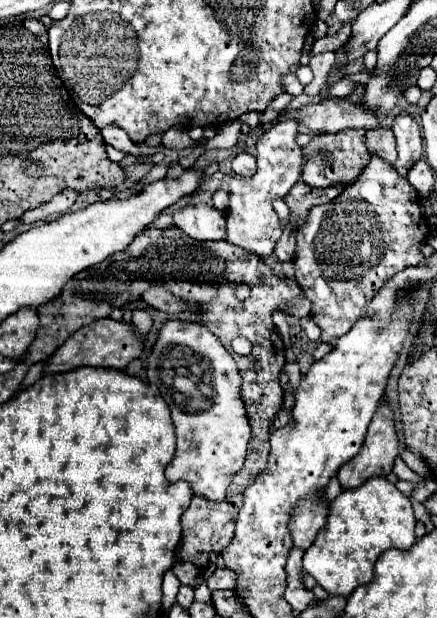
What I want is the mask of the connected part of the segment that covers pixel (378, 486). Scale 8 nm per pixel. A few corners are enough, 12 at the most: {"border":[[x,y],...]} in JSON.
{"border":[[386,478],[332,500],[304,572],[330,596],[372,582],[416,542],[410,500]]}

